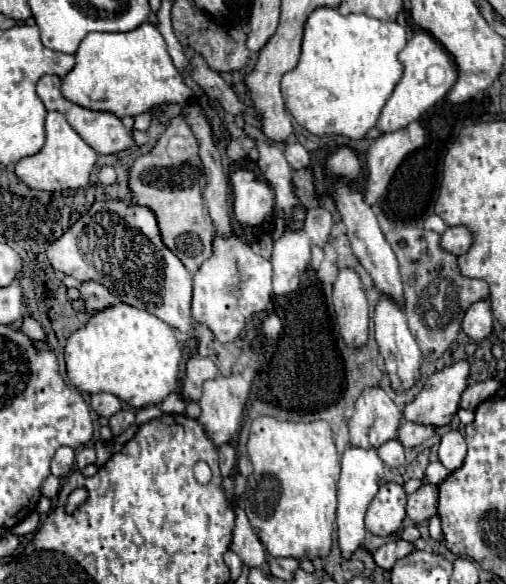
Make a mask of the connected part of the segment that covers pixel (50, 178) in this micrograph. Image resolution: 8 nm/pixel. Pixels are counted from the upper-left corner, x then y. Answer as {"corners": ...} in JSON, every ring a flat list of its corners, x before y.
{"corners":[[48,111,46,115,46,143,44,147,32,155,24,157,16,163,16,175,32,189,42,191,62,191,62,189,78,189,88,185,90,173,98,161,98,153,70,127,58,111]]}

